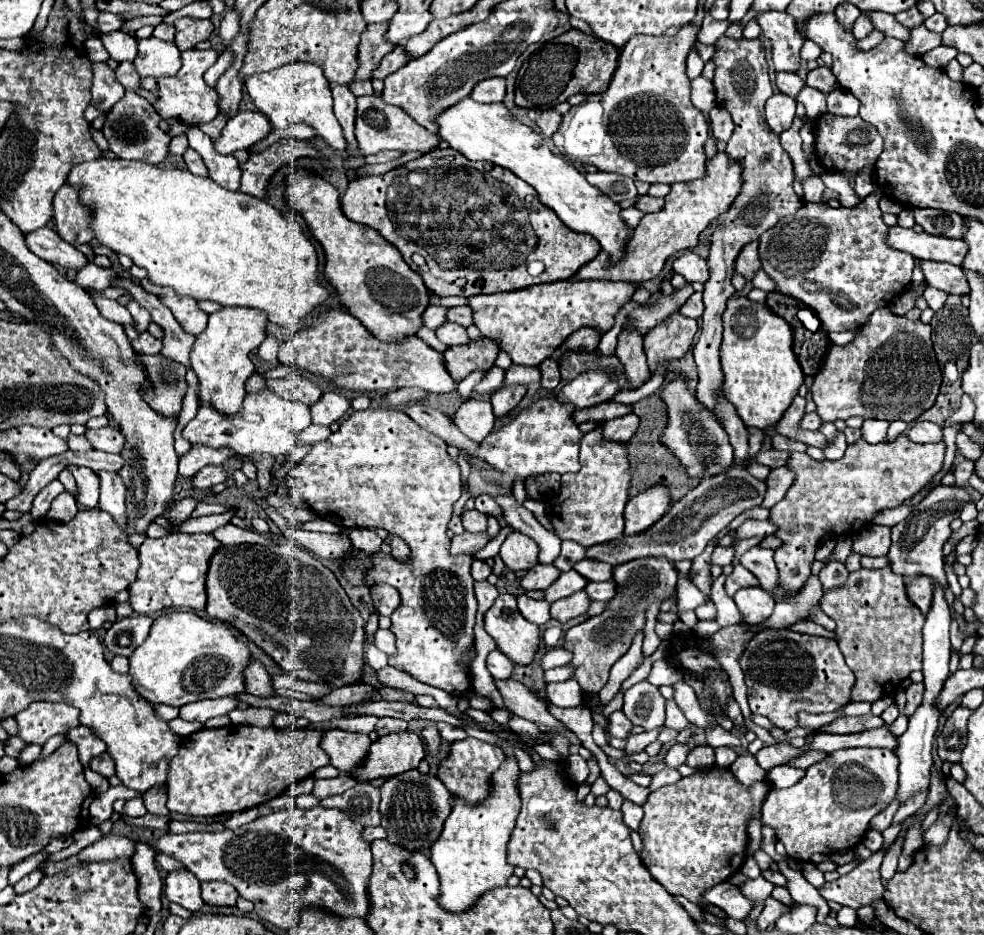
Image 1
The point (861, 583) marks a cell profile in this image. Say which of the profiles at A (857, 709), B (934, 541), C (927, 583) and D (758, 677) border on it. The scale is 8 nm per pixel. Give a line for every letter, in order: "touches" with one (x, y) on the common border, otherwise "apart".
A: touches (860, 701)
B: touches (895, 574)
C: touches (912, 601)
D: touches (848, 667)

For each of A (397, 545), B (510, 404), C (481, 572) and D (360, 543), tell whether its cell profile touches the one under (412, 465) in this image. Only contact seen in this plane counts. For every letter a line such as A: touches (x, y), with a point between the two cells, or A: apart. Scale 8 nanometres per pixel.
A: touches (406, 545)
B: apart
C: touches (470, 571)
D: touches (360, 527)

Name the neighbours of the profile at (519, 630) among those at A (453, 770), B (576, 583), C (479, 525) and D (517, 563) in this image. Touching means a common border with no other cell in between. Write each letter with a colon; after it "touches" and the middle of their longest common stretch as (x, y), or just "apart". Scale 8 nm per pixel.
A: apart
B: apart
C: apart
D: apart

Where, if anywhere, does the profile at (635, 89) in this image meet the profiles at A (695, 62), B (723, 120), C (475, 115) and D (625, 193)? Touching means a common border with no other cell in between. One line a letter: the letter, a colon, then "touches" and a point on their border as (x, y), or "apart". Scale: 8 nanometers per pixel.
A: touches (685, 62)
B: touches (709, 125)
C: touches (559, 153)
D: touches (617, 173)

